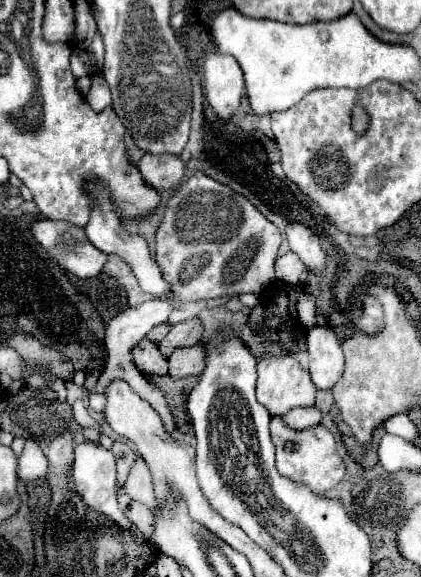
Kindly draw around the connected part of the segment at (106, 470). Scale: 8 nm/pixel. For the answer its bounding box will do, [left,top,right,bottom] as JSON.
[73,441,133,529]

